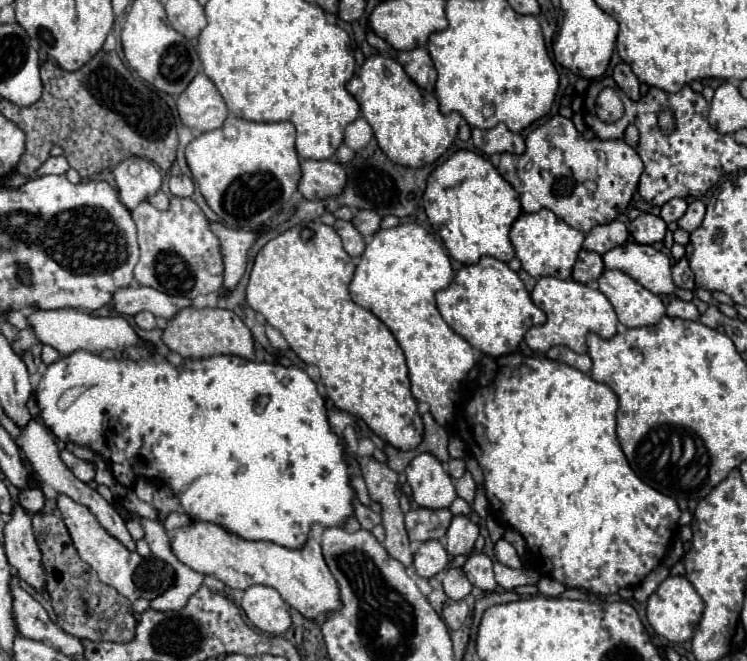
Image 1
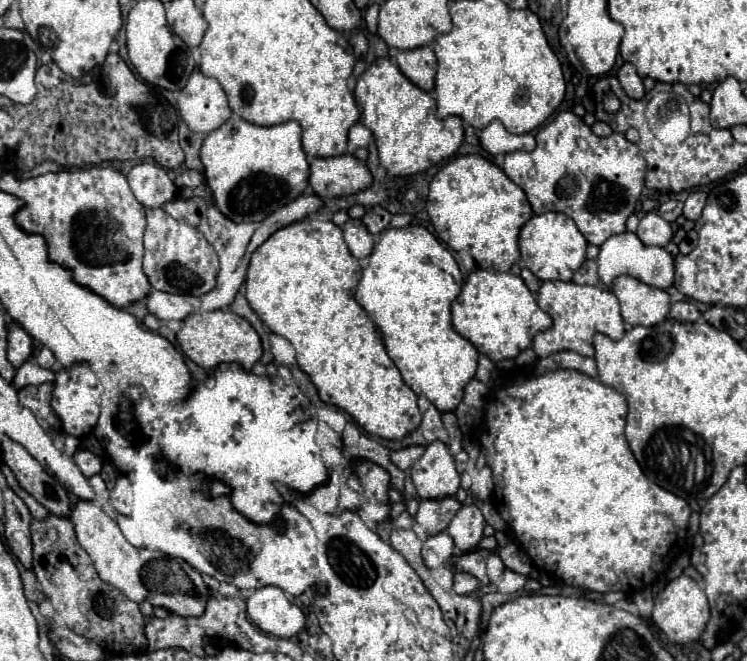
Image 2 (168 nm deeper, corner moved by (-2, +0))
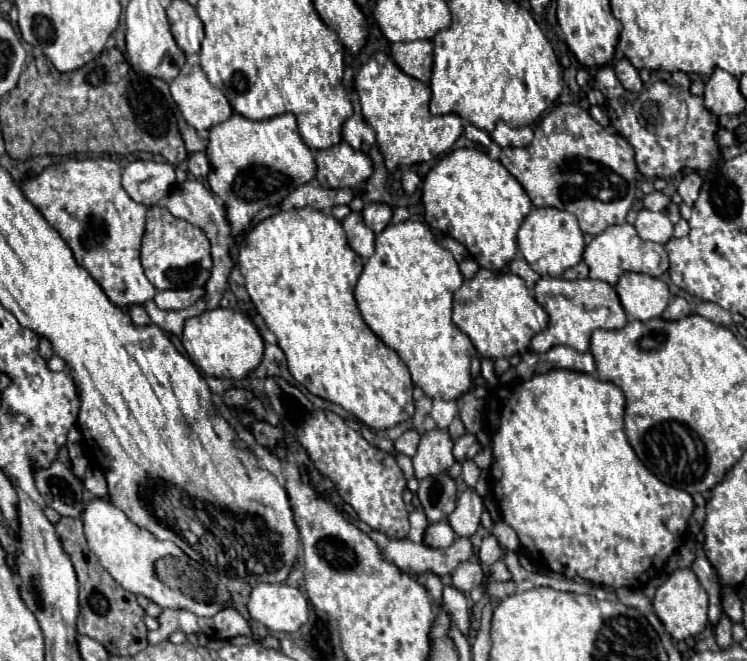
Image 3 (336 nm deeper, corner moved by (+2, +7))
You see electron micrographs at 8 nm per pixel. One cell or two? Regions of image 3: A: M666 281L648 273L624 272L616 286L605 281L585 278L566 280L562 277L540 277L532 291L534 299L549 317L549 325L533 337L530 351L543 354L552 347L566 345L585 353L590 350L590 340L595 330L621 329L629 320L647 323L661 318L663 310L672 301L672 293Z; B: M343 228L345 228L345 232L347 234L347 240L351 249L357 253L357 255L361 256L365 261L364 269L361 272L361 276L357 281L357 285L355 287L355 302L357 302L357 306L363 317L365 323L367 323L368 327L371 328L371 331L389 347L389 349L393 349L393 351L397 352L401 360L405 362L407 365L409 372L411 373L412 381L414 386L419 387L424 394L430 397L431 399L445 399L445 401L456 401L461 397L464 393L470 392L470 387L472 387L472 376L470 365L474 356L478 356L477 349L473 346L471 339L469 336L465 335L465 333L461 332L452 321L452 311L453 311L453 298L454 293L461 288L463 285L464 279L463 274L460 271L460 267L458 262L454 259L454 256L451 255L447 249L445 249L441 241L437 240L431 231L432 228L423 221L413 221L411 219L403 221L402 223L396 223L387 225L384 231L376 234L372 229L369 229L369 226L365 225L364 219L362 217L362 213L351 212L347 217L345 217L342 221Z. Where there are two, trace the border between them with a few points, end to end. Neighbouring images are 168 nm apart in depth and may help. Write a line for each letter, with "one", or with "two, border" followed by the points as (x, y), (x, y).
A: two, border (614, 286), (620, 305), (629, 319)
B: two, border (376, 234), (373, 254), (365, 261)

